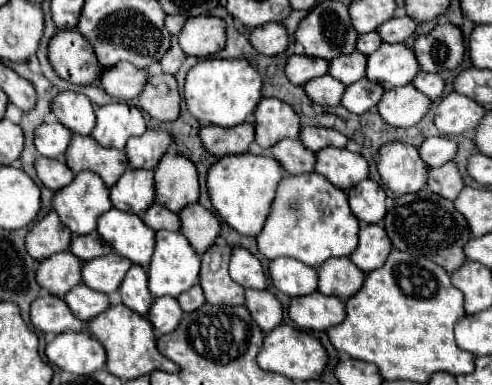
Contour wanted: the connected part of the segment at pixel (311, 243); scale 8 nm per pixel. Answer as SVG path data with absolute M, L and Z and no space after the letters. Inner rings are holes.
M316 172L296 176L286 174L286 178L278 182L270 214L262 232L256 236L256 244L262 256L272 254L264 256L268 260L290 256L314 268L328 258L350 256L358 244L358 228L358 220L354 218L342 190L326 182L326 178Z

